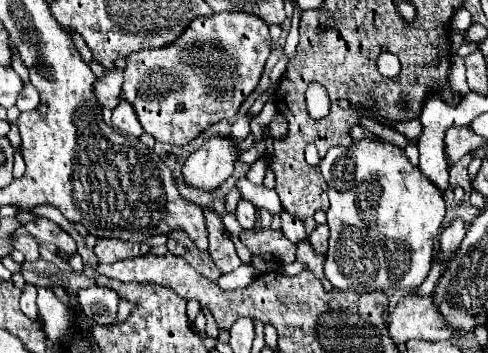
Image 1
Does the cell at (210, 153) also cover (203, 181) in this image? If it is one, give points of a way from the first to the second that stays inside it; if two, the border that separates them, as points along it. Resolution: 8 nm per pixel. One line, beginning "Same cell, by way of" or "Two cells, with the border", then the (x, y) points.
Same cell, by way of (206, 178)

